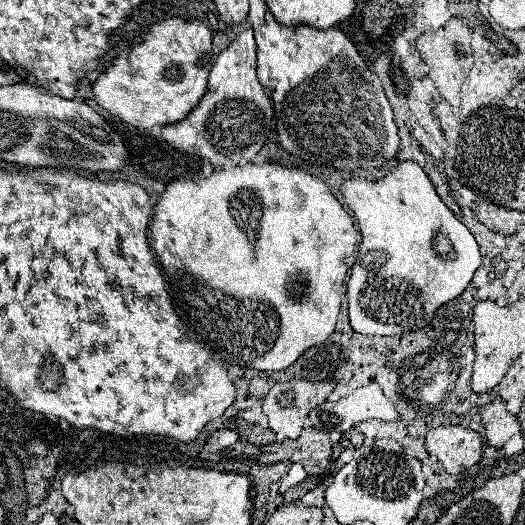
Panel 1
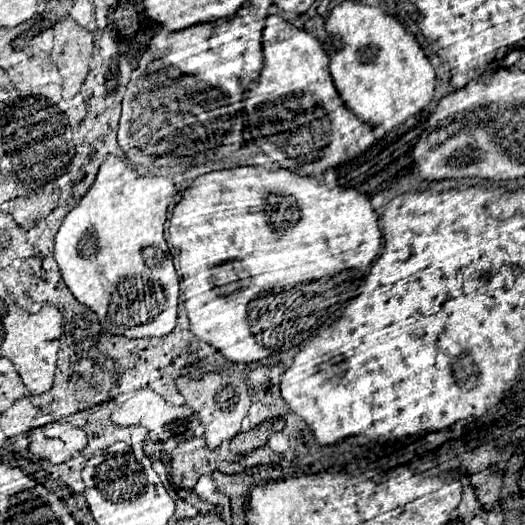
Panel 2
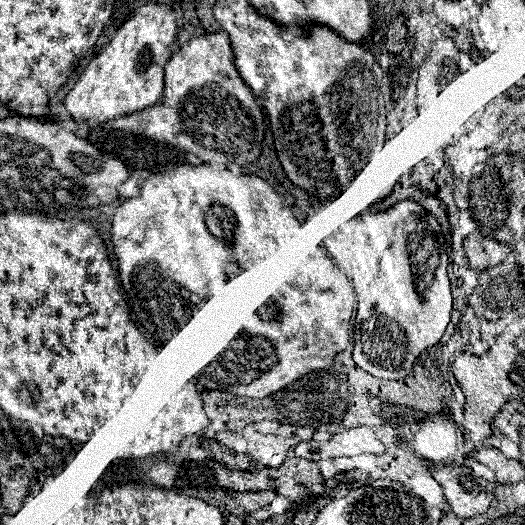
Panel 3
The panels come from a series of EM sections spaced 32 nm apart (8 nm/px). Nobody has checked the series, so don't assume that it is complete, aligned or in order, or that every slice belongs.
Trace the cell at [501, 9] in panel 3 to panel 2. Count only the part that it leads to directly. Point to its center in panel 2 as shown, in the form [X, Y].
[3, 0]

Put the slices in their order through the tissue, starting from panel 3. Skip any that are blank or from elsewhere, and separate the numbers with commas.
3, 1, 2

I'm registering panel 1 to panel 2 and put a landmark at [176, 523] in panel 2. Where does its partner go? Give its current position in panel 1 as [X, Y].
[325, 511]

